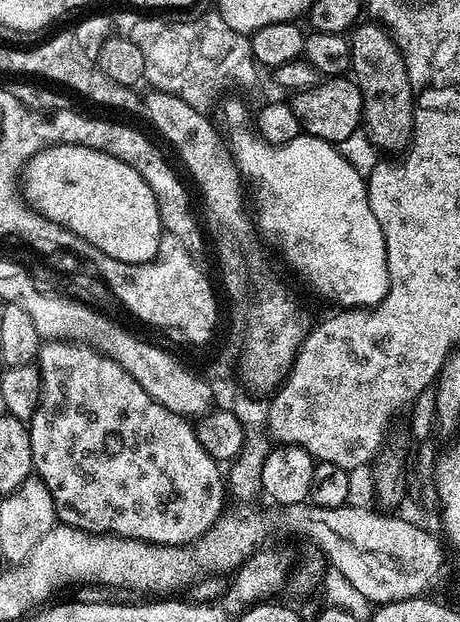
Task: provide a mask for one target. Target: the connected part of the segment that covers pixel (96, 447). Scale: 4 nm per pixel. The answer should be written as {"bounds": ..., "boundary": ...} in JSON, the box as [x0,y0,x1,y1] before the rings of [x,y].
{"bounds":[28,340,228,548],"boundary":[[[52,340],[43,343],[41,350],[38,351],[36,367],[42,379],[42,389],[36,410],[28,421],[34,463],[33,475],[41,479],[48,488],[55,504],[55,514],[61,523],[84,532],[122,536],[126,540],[142,540],[145,544],[163,544],[180,548],[183,544],[193,544],[195,540],[200,539],[222,517],[227,507],[228,485],[219,461],[213,460],[208,450],[204,450],[195,425],[187,417],[172,414],[172,410],[160,406],[160,402],[153,400],[148,390],[144,390],[144,386],[140,386],[140,382],[136,382],[136,378],[132,378],[132,374],[128,374],[124,366],[120,366],[111,356],[102,355],[96,347],[86,342]]]}

